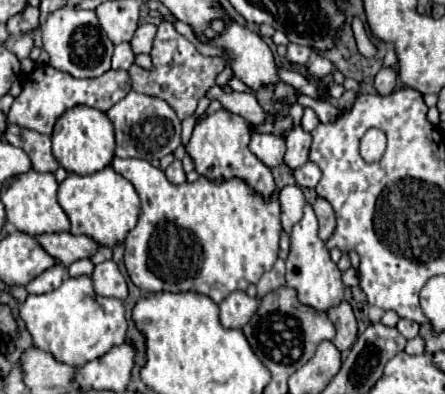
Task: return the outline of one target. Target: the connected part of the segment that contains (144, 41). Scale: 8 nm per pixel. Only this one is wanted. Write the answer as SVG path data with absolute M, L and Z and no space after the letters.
M144 24L136 30L130 46L134 50L134 54L150 54L152 50L152 42L154 42L154 34L156 34L156 26L154 24Z

